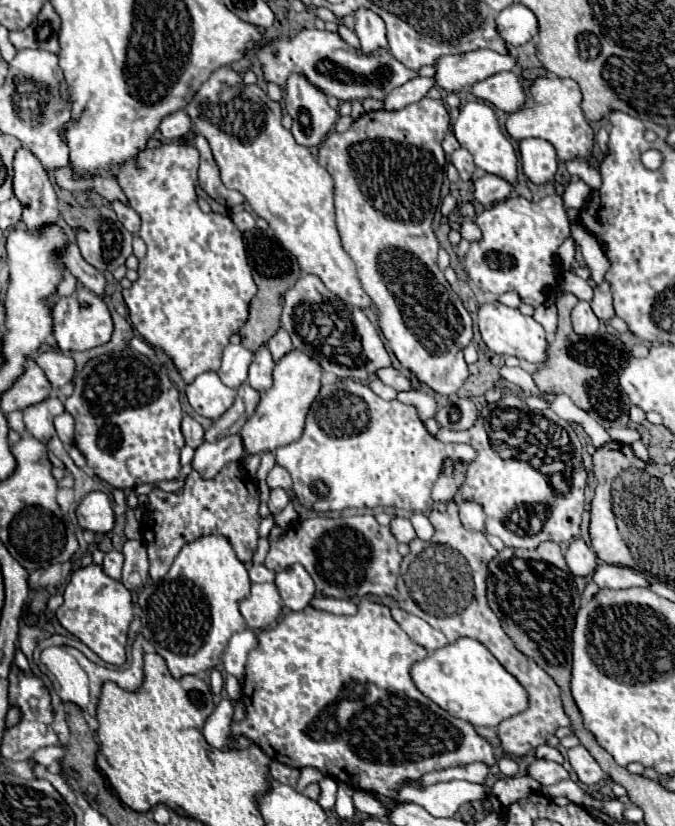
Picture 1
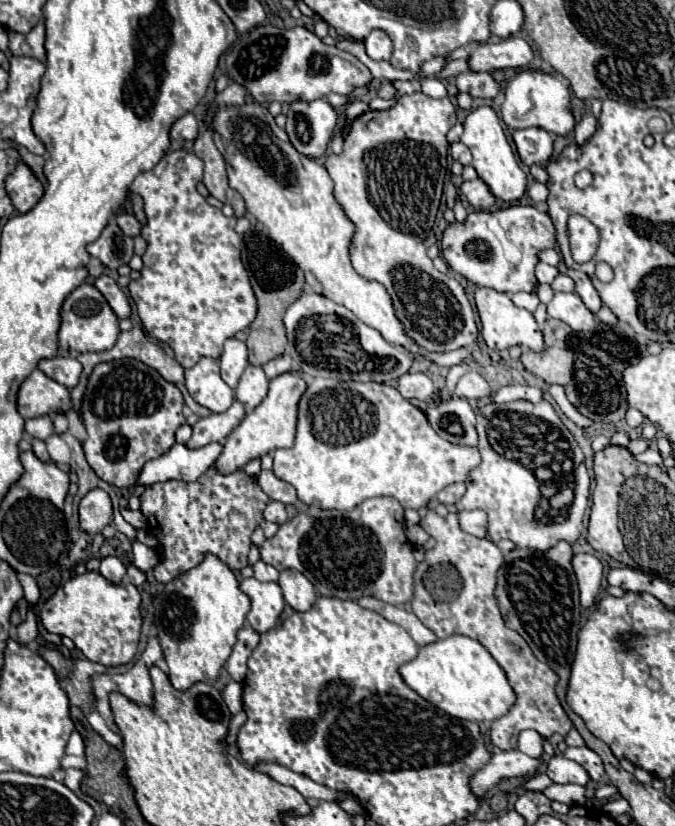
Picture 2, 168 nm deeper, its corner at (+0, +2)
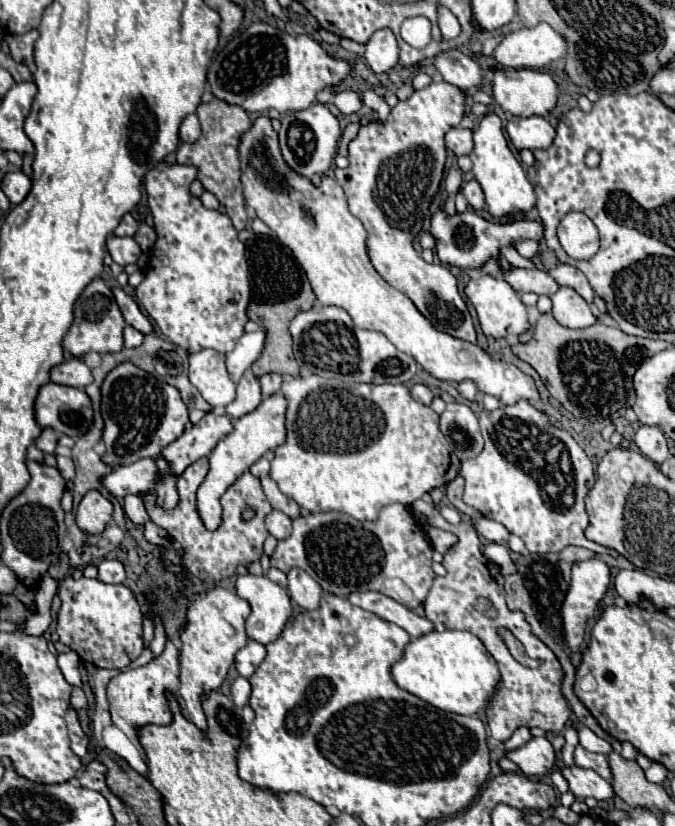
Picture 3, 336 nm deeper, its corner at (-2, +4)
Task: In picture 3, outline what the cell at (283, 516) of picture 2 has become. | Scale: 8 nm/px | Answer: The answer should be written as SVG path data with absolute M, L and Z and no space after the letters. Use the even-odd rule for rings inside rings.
M272 510L266 518L266 530L270 532L270 536L274 536L276 540L284 540L288 538L288 534L292 532L292 520L278 512L278 510Z

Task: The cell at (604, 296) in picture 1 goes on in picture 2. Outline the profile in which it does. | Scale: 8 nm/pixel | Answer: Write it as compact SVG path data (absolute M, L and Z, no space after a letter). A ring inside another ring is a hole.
M568 270L568 276L576 282L576 292L582 298L582 302L586 304L586 308L592 314L598 314L598 310L602 308L602 300L598 296L598 290L594 288L590 276L584 274L584 272L580 272L580 270Z

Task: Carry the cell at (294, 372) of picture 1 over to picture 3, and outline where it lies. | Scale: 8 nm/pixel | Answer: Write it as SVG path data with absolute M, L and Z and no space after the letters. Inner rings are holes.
M270 396L270 398L262 400L262 404L254 412L248 412L246 416L242 416L234 424L234 430L226 438L222 438L218 442L218 446L212 450L212 454L208 458L210 470L208 470L204 482L200 484L198 492L196 492L198 516L200 516L202 524L208 530L216 530L220 526L220 522L222 522L220 496L228 490L228 486L234 484L236 478L240 478L240 474L244 474L268 450L274 450L276 446L280 446L280 444L286 442L284 414L286 414L286 400L282 396Z

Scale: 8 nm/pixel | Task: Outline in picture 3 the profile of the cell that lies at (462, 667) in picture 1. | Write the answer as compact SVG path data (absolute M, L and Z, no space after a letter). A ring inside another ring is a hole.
M434 630L410 640L404 648L404 656L392 664L390 672L394 682L406 692L432 704L434 708L466 716L472 716L488 706L500 678L496 660L488 654L488 650L484 650L484 644L474 634L462 630Z

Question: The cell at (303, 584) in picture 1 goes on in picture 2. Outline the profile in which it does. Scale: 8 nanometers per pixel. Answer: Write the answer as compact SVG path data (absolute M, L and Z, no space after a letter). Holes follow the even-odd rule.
M282 570L278 586L282 588L286 602L298 612L308 610L316 602L316 592L312 582L298 570Z

